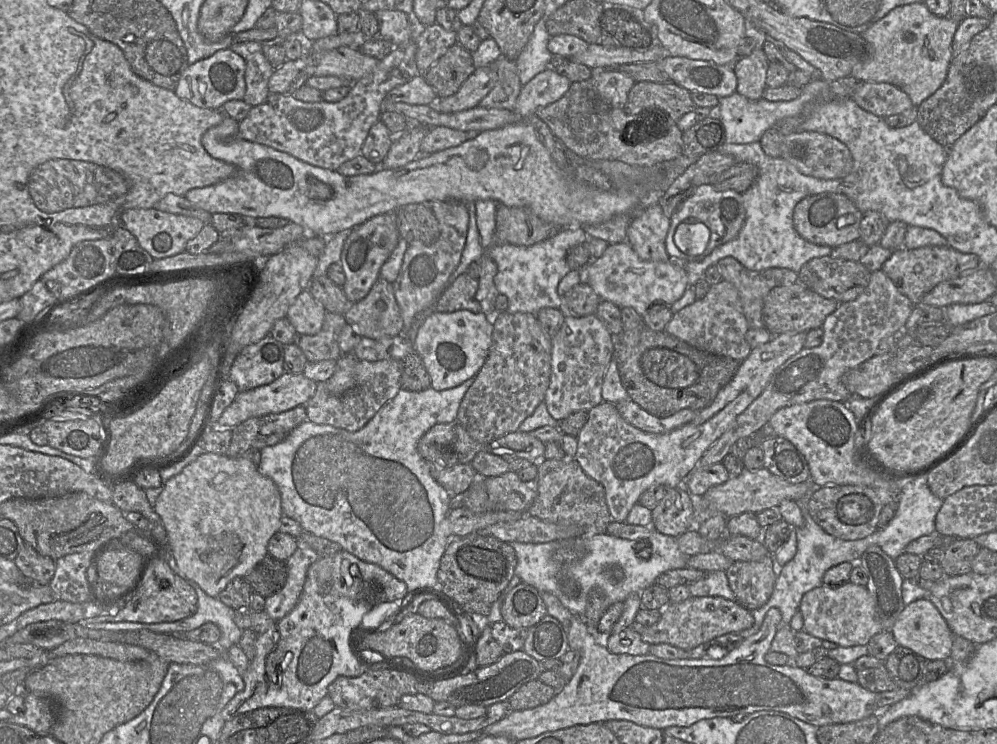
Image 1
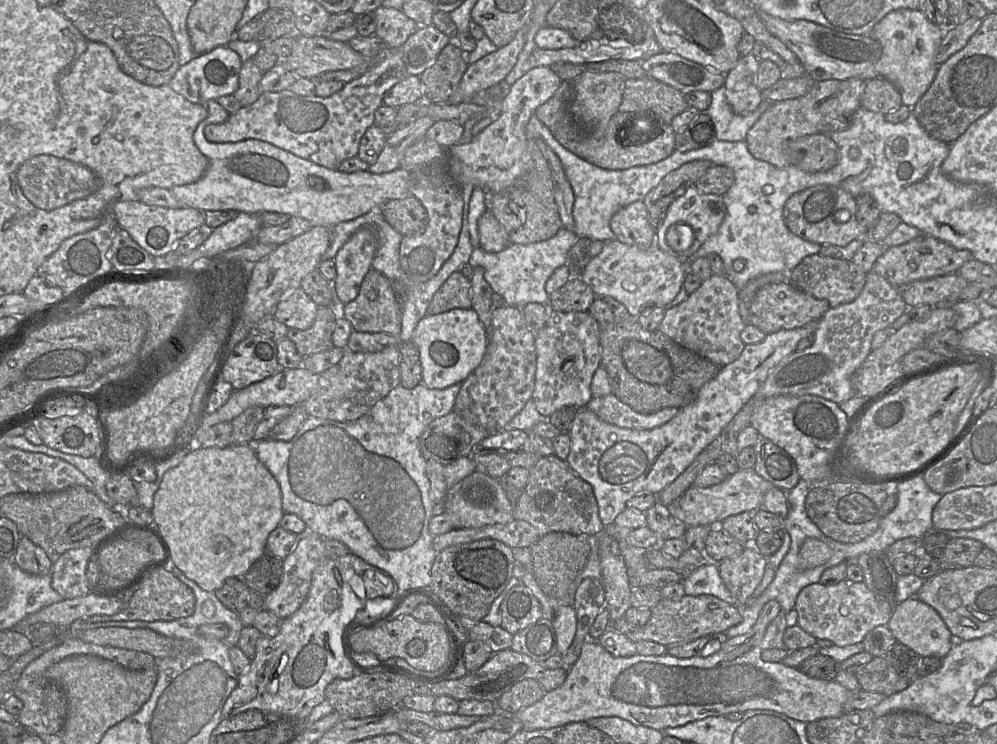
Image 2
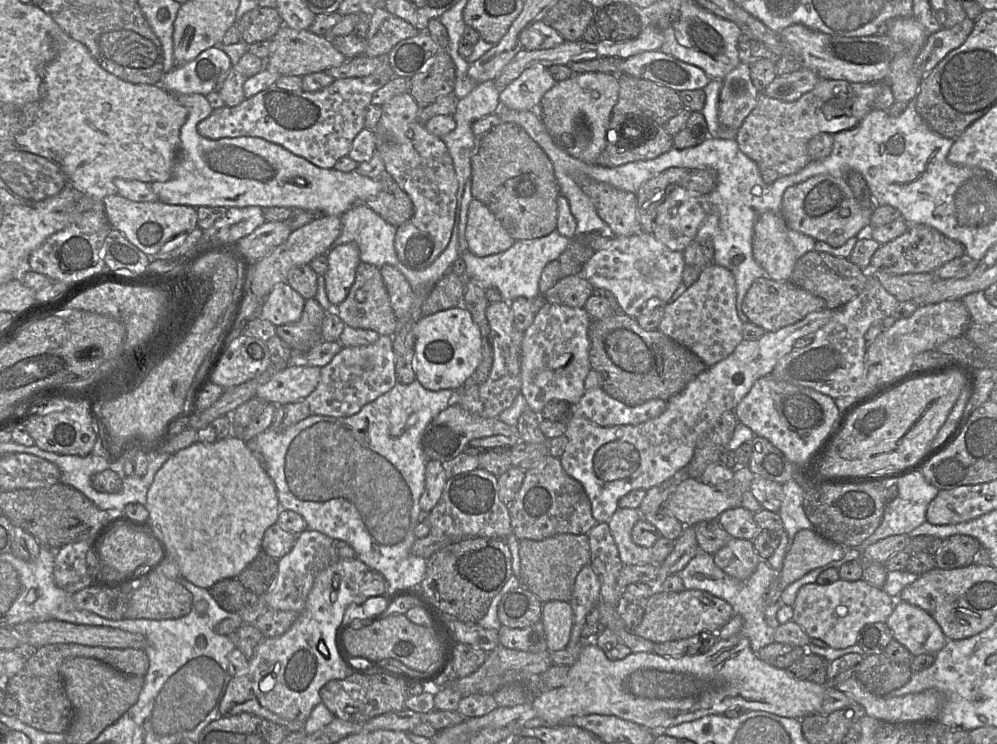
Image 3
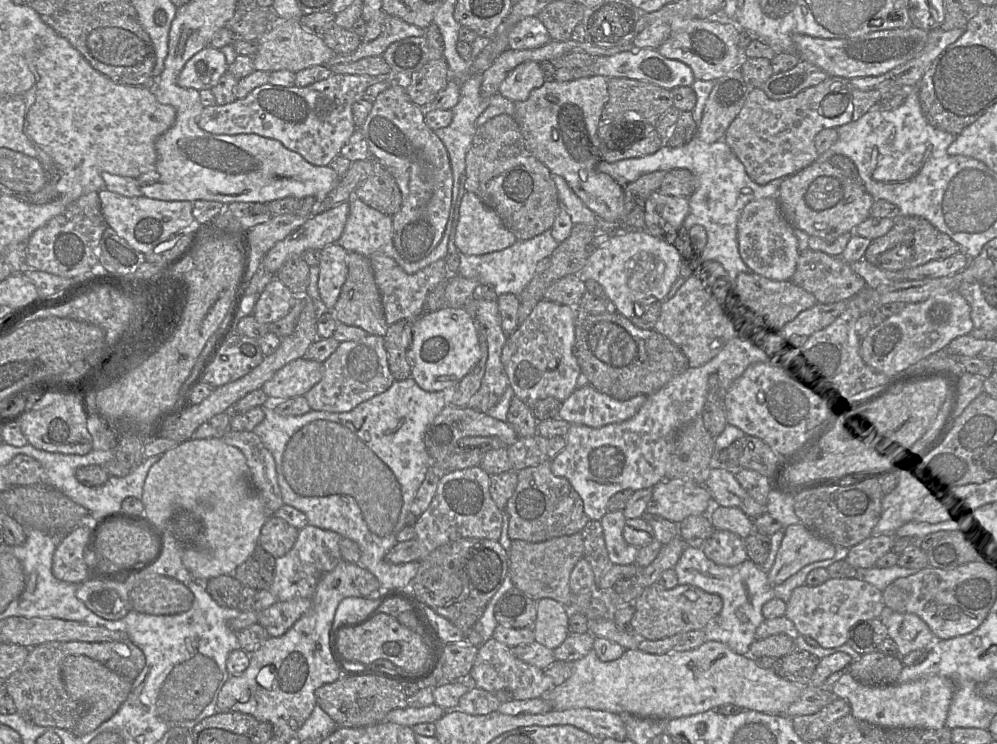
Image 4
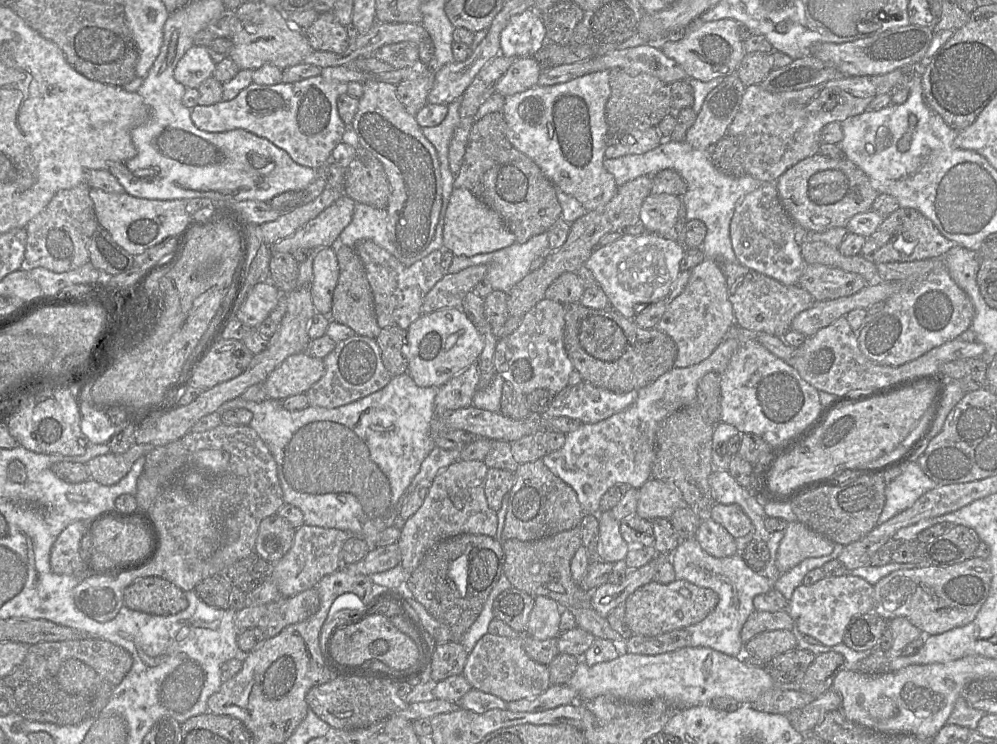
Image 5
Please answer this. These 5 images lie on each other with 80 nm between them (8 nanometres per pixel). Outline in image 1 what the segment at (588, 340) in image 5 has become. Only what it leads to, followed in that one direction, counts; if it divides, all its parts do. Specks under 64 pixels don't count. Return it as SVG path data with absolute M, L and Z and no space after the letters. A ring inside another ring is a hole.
M645 324L613 335L613 345L614 360L630 400L659 418L669 417L683 409L699 411L706 408L731 381L740 366L739 361L697 349L674 335L665 331L654 331Z

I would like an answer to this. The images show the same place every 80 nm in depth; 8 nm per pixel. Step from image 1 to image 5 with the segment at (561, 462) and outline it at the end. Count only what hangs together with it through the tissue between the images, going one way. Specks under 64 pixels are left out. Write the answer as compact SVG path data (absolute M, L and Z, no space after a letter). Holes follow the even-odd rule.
M541 459L520 464L515 471L515 483L509 493L501 540L534 541L578 527L584 510L576 492L554 474Z

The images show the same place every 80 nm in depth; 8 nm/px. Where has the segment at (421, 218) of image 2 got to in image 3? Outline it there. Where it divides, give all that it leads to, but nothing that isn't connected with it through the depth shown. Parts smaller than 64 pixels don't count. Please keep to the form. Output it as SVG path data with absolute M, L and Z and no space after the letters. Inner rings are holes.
M386 170L374 179L381 181L381 190L368 198L365 204L395 227L407 222L414 214L414 205L409 195Z

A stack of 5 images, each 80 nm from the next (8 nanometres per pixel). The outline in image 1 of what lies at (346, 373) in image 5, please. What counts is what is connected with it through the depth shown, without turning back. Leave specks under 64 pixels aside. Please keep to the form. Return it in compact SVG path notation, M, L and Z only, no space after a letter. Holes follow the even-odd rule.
M384 359L378 361L359 360L356 366L355 385L342 395L333 395L326 381L317 383L317 390L306 403L308 420L357 431L363 428L388 401L401 389L403 361Z

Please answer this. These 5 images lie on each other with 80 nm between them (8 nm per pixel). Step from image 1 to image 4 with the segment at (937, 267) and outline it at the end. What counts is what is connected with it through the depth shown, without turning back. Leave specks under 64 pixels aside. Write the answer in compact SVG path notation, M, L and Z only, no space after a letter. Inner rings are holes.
M899 216L891 230L871 241L864 258L873 265L889 271L898 271L923 265L932 260L943 260L960 252L960 246L947 234L919 216Z

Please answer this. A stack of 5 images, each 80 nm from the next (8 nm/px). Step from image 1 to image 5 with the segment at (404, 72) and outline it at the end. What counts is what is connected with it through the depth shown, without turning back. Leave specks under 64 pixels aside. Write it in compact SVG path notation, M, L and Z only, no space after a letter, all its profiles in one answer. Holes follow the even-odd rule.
M320 75L293 83L252 83L230 101L195 106L191 119L197 128L207 132L247 130L285 150L296 163L322 169L348 128L337 108L338 97L347 94L347 88L348 83L327 81Z

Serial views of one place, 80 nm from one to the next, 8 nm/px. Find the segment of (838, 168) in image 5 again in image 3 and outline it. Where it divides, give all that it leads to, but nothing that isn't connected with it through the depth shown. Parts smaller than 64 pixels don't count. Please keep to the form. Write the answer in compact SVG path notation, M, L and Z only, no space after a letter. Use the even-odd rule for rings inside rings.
M822 174L811 177L804 182L787 188L783 194L781 215L785 219L789 229L796 230L814 238L816 241L825 242L833 247L842 246L852 237L862 237L870 228L870 220L873 209L865 208L855 198L851 187L845 177L835 177L830 174ZM849 209L848 217L841 217L839 212Z

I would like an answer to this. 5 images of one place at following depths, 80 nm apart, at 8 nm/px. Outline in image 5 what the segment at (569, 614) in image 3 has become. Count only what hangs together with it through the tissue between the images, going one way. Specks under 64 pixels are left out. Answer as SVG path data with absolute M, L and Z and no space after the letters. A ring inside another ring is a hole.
M535 597L524 635L537 640L558 638L562 610L563 608L551 598Z

